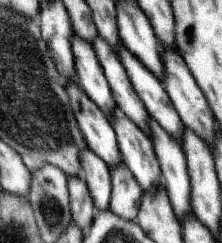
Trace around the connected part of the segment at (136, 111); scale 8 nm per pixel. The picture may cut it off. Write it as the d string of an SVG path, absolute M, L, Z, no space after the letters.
M96 35L91 42L97 58L104 68L105 77L112 88L116 108L120 109L147 136L150 134L147 118L150 117L138 95L130 84L125 68L115 53L115 50L100 35Z

